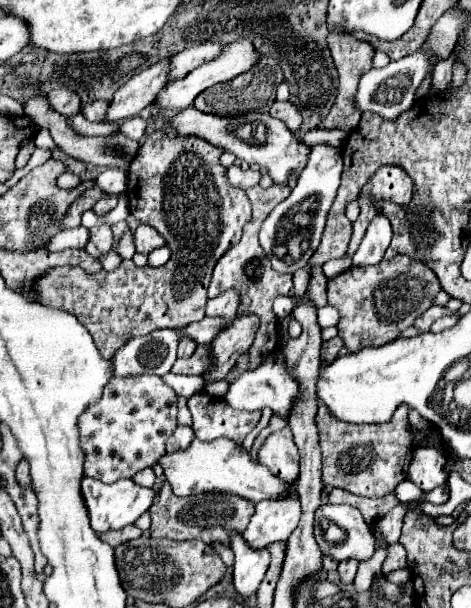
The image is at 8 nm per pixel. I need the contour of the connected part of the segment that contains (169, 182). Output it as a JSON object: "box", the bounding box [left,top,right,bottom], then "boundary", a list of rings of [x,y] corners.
{"box":[38,132,252,358],"boundary":[[[154,132],[140,146],[128,168],[130,214],[158,230],[172,250],[170,260],[154,270],[128,270],[88,274],[82,268],[62,266],[48,270],[38,282],[38,300],[44,306],[72,312],[94,338],[104,358],[112,358],[130,336],[146,336],[158,328],[182,328],[204,318],[206,290],[216,260],[240,240],[252,206],[244,190],[230,186],[220,164],[222,150],[198,136],[168,136]]]}

